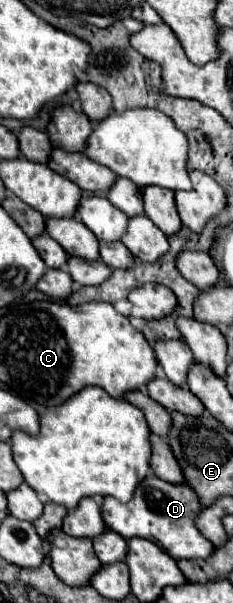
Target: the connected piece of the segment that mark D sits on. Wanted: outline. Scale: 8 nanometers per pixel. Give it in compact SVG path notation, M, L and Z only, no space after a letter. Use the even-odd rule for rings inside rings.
M150 475L142 485L138 485L134 497L128 503L114 501L114 497L104 497L102 519L108 529L122 535L126 541L142 537L164 549L176 561L180 559L210 559L216 547L200 533L196 519L202 511L198 493L188 485L170 485L154 475Z

